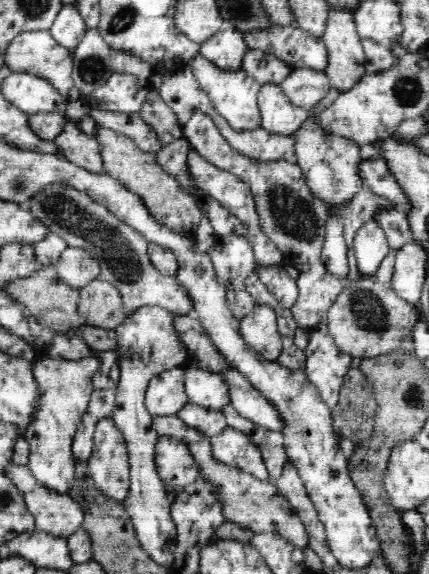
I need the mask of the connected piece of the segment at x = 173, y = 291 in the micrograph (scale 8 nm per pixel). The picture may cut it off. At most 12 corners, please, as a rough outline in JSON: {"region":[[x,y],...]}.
{"region":[[68,183],[28,199],[29,215],[101,266],[126,314],[191,312],[148,242]]}

